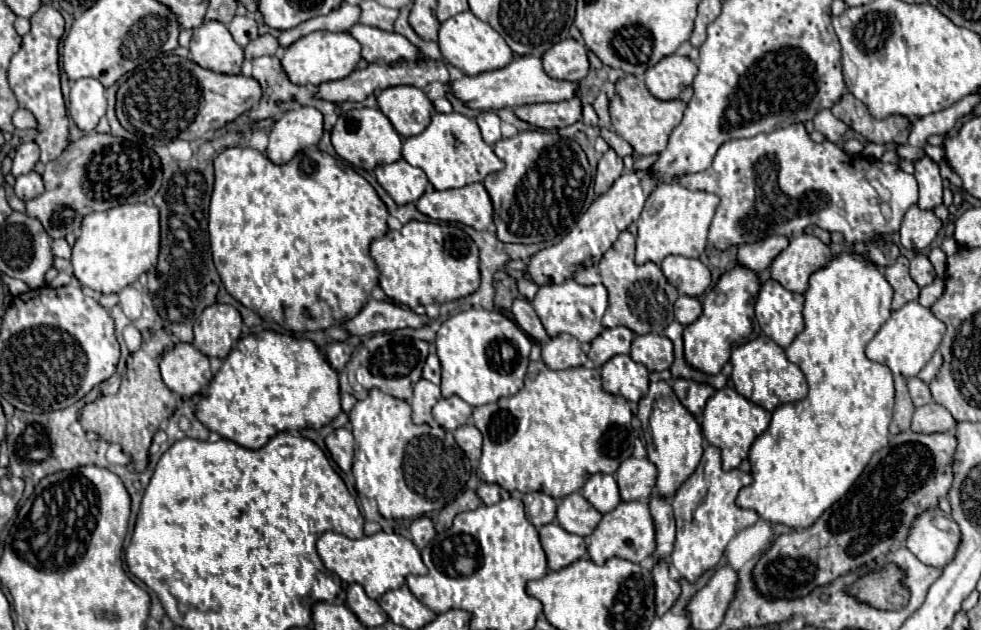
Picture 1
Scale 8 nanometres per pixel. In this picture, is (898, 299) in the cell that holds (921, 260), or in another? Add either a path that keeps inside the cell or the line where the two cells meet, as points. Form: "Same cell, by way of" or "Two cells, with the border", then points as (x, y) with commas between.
Two cells, with the border (910, 261), (911, 278), (913, 279), (913, 282), (915, 282), (915, 284), (917, 284), (917, 286), (919, 286), (919, 288), (922, 289)

